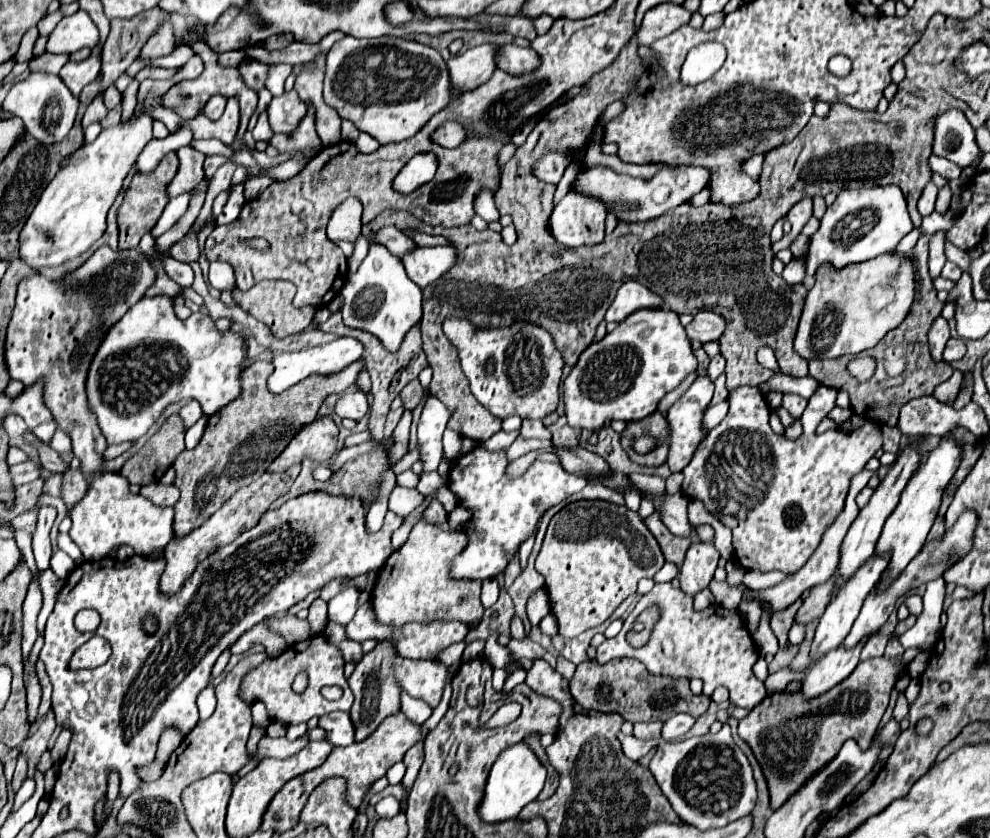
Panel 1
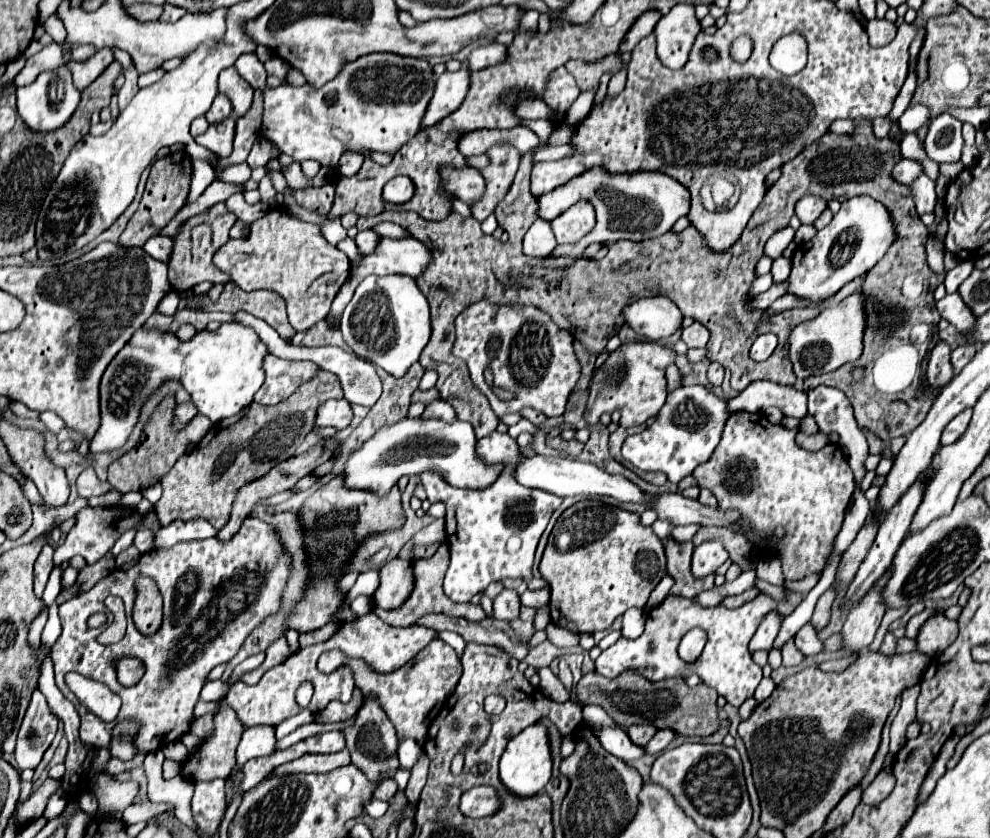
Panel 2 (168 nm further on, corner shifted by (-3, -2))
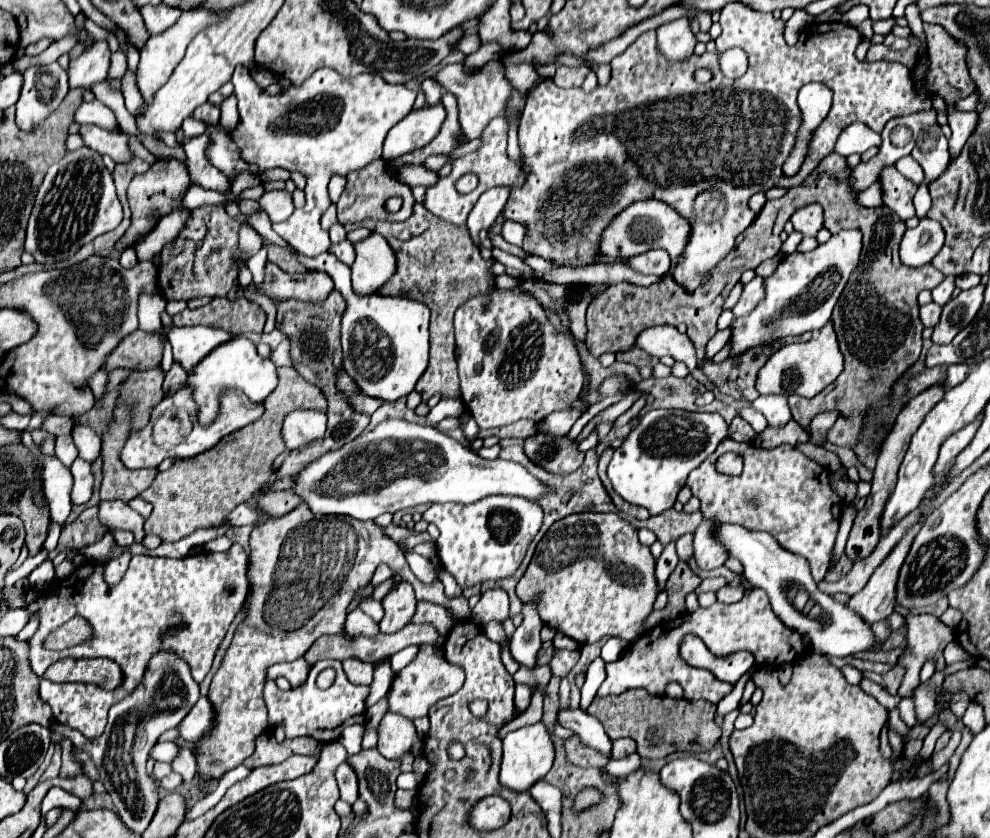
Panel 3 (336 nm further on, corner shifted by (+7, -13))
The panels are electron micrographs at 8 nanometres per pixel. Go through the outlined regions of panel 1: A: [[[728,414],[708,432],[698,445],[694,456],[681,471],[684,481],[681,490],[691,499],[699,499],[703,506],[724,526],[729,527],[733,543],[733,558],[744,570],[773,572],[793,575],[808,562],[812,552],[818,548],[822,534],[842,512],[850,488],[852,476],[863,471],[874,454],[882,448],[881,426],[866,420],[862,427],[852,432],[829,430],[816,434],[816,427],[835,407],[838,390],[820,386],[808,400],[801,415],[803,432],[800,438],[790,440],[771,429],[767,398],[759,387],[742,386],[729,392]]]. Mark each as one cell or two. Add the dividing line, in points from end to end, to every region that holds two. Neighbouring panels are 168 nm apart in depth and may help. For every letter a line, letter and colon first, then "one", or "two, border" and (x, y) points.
A: one

